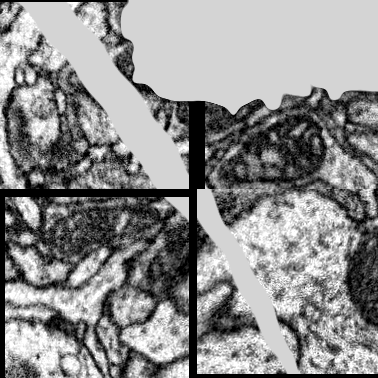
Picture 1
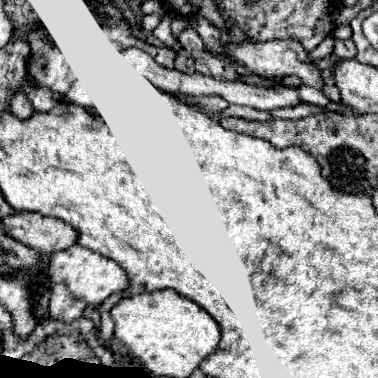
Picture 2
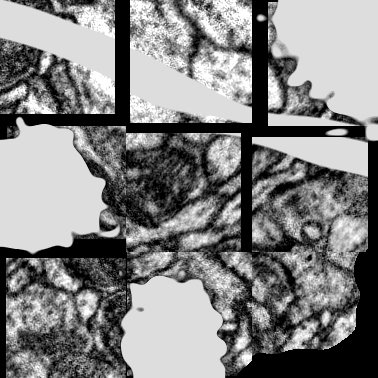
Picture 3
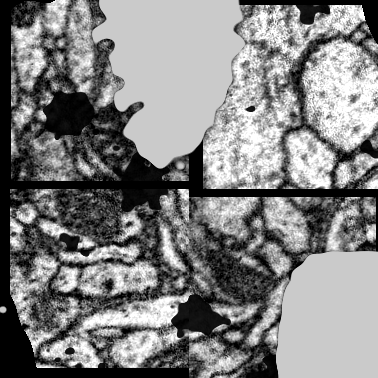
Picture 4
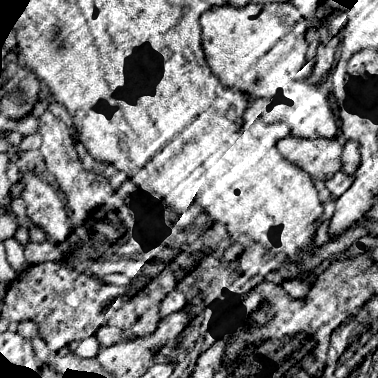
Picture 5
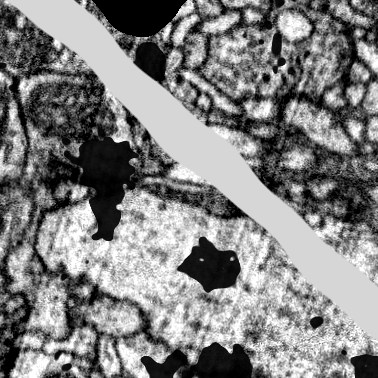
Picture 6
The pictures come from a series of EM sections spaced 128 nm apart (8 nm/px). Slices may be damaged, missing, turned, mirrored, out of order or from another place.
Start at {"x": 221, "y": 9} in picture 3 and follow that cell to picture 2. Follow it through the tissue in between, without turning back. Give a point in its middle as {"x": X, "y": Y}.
{"x": 174, "y": 332}

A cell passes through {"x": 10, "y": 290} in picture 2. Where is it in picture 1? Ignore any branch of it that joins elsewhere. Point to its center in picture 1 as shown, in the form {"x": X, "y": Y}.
{"x": 89, "y": 267}

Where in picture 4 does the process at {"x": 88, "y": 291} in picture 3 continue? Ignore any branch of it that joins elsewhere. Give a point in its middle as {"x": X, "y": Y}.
{"x": 66, "y": 280}

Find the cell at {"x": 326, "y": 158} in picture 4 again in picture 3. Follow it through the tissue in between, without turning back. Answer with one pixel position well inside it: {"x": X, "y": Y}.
{"x": 224, "y": 77}

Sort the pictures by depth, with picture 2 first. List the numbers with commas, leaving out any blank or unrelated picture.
2, 6, 5, 4, 1, 3

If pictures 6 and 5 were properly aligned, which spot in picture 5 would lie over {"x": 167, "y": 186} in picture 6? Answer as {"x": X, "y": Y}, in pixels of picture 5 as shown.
{"x": 214, "y": 252}

